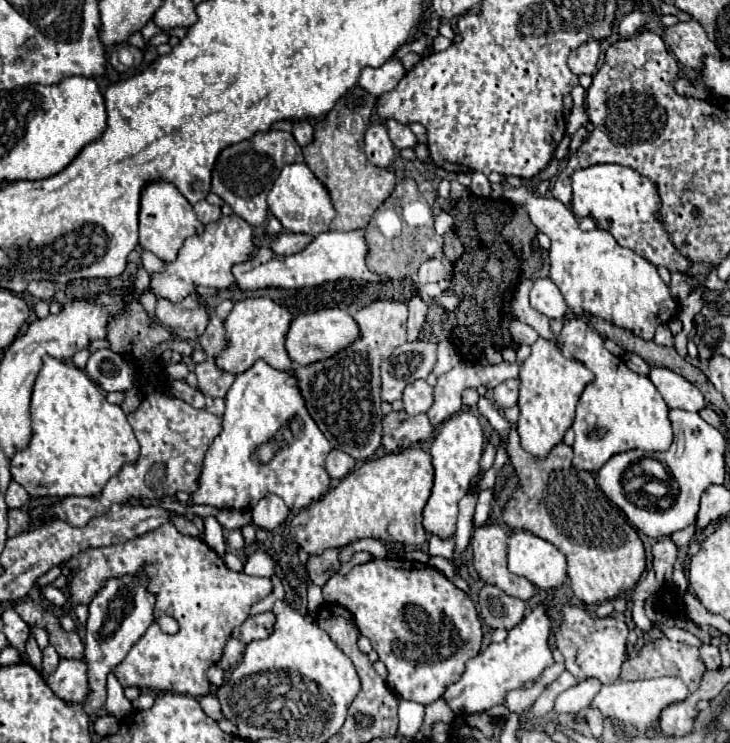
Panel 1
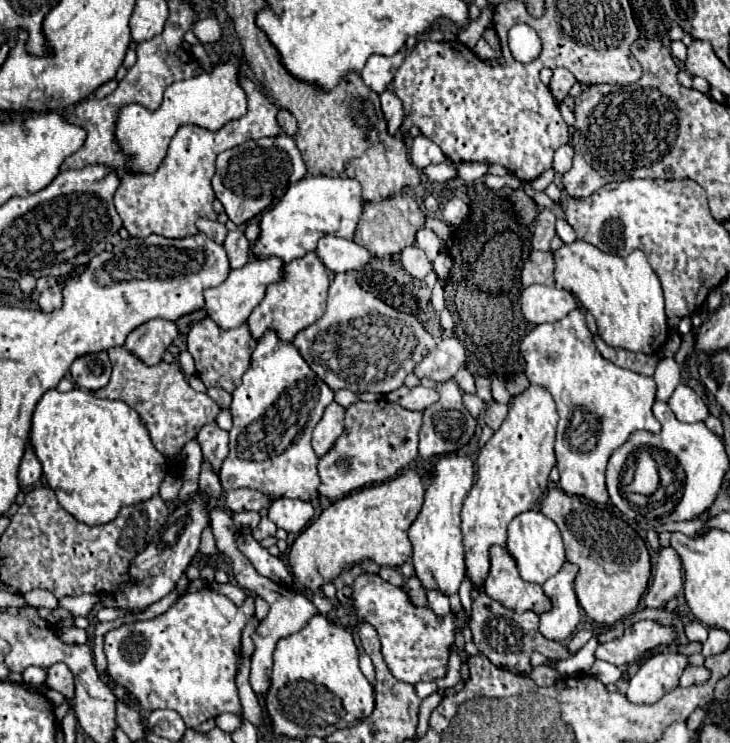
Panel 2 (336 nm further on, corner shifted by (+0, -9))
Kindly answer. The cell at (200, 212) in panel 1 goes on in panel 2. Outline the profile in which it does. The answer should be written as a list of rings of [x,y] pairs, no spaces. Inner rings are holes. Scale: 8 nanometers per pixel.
[[[197,220],[197,228],[199,228],[207,238],[211,238],[211,240],[217,242],[217,244],[223,244],[223,240],[225,240],[225,236],[227,236],[227,228],[225,228],[223,224],[219,224],[217,220],[215,220],[215,222],[211,222],[211,220]]]

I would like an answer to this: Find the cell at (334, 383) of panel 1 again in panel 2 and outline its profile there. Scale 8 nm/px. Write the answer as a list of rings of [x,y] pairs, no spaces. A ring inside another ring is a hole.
[[[415,244],[409,246],[409,248],[405,248],[405,250],[401,252],[401,266],[403,266],[405,272],[407,272],[409,276],[413,276],[415,280],[423,280],[423,278],[433,270],[431,262],[425,258],[425,254],[423,254]]]

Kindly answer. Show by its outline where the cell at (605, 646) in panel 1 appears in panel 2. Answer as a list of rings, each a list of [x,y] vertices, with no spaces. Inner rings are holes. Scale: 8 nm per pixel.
[[[639,620],[625,630],[621,638],[605,642],[597,648],[595,658],[615,666],[639,662],[647,650],[675,642],[675,630],[659,626],[653,620]]]

